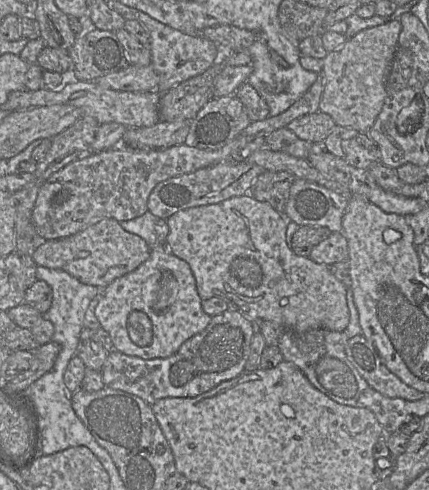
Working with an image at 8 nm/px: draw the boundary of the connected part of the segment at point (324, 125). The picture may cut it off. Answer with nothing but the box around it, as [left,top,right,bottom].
[286,111,335,144]

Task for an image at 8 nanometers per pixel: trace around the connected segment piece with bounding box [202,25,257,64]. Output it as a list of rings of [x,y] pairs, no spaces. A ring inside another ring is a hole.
[[[232,25],[206,28],[202,36],[207,37],[218,46],[219,53],[214,64],[224,63],[224,59],[232,52],[247,50],[257,39],[255,32]]]

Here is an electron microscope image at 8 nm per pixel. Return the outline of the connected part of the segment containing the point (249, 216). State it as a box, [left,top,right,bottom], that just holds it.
[164,193,350,332]

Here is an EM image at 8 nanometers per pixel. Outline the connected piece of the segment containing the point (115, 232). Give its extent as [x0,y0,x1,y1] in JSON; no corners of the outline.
[32,218,152,288]

